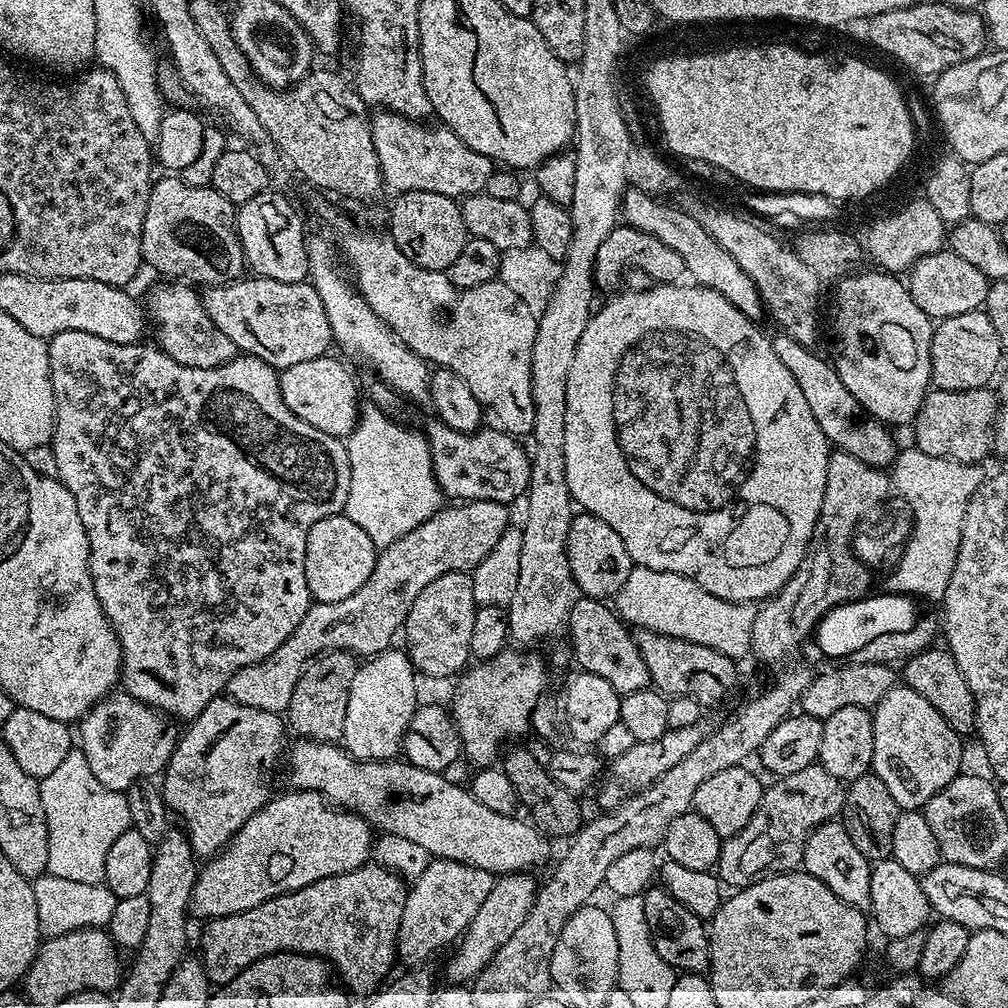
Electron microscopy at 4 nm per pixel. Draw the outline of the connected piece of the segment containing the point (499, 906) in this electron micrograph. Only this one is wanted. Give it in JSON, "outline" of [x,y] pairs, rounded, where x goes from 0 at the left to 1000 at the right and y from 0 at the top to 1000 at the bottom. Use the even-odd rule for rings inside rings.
{"outline":[[[505,865],[496,867],[489,872],[486,887],[482,887],[482,895],[474,899],[474,907],[466,915],[454,936],[451,938],[448,949],[440,960],[440,968],[445,977],[464,978],[471,973],[472,967],[484,957],[486,950],[494,946],[503,933],[510,928],[510,923],[522,915],[522,907],[526,907],[526,899],[530,899],[534,884],[534,873],[524,865]]]}

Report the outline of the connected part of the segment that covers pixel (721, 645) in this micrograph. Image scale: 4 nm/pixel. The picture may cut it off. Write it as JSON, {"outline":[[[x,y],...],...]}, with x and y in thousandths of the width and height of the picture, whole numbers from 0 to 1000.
{"outline":[[[628,563],[625,573],[621,573],[609,593],[609,603],[615,614],[624,620],[633,619],[631,621],[637,625],[704,641],[704,645],[712,645],[712,649],[720,649],[725,655],[733,656],[734,651],[741,652],[746,645],[751,600],[729,599],[712,593],[677,569]]]}

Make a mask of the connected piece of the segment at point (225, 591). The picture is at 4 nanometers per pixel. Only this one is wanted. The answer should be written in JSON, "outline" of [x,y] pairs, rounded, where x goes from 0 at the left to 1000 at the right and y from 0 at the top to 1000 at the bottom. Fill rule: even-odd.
{"outline":[[[65,327],[48,337],[50,375],[56,396],[56,426],[52,428],[50,443],[56,459],[56,472],[60,479],[65,482],[65,486],[69,486],[69,490],[73,490],[73,498],[77,498],[77,511],[81,514],[81,522],[85,522],[85,534],[89,542],[87,561],[93,577],[93,589],[97,589],[97,597],[119,638],[118,678],[121,680],[122,686],[130,688],[137,696],[148,698],[157,706],[162,706],[168,711],[176,710],[177,713],[183,714],[182,716],[189,716],[206,697],[225,684],[226,672],[236,665],[260,657],[268,649],[272,649],[272,645],[276,645],[276,641],[284,633],[288,633],[288,629],[292,629],[292,625],[296,625],[296,617],[300,617],[300,613],[304,613],[307,602],[311,598],[308,585],[304,581],[304,534],[308,530],[308,522],[312,522],[312,518],[319,518],[319,514],[335,512],[340,509],[341,499],[347,490],[347,458],[345,457],[345,445],[340,436],[327,431],[319,431],[319,427],[312,427],[312,423],[308,423],[308,419],[300,419],[300,415],[296,415],[288,407],[288,403],[284,403],[284,399],[280,395],[275,366],[269,365],[256,354],[236,351],[228,359],[215,365],[189,365],[173,359],[173,355],[169,355],[160,345],[148,341],[147,339],[118,341],[109,339],[105,335],[97,335],[97,331],[85,331],[81,327]]]}

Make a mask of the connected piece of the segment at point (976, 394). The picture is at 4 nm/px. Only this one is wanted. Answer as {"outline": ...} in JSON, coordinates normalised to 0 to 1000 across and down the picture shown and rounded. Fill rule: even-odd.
{"outline":[[[977,383],[966,387],[935,387],[929,385],[917,394],[907,418],[909,437],[907,443],[915,450],[927,450],[927,454],[942,454],[959,460],[972,460],[984,448],[984,422],[988,419],[990,393],[983,384]]]}

